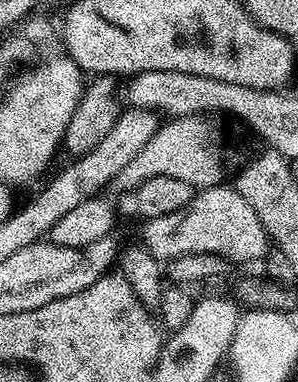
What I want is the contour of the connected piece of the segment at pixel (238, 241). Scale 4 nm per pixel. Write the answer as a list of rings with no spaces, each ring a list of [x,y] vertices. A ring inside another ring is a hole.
[[[233,185],[201,188],[186,207],[147,219],[144,226],[145,246],[159,261],[184,257],[184,253],[216,253],[232,263],[254,263],[265,260],[272,247],[256,209],[240,197]]]

